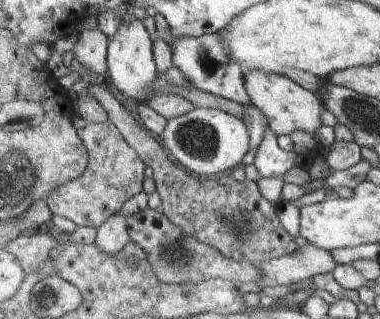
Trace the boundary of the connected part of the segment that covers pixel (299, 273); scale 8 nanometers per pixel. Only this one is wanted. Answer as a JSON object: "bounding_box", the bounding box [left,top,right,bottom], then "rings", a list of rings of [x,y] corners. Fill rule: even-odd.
{"bounding_box":[257,243,338,287],"rings":[[[311,243],[290,256],[257,265],[262,268],[262,280],[258,283],[260,287],[290,286],[296,281],[334,273],[338,266],[330,250],[323,250]]]}

